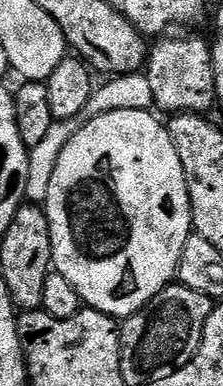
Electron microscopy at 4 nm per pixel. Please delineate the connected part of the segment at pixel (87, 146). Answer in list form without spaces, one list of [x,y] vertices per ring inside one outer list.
[[[151,110],[113,111],[107,115],[97,116],[82,123],[58,157],[57,168],[49,183],[49,196],[45,211],[52,232],[52,263],[54,269],[72,284],[77,293],[90,309],[100,310],[116,320],[126,320],[144,310],[156,296],[176,281],[179,272],[179,261],[185,252],[186,242],[193,233],[190,192],[185,180],[185,168],[181,168],[181,156],[169,136],[166,125],[154,118]]]

